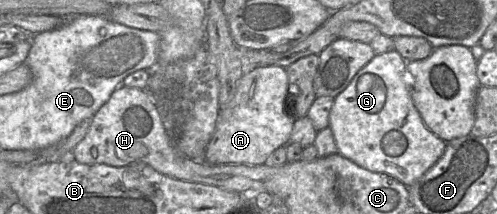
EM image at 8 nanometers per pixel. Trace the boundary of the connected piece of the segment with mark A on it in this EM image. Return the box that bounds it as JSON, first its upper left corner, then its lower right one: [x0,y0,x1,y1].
[204,68,294,165]

